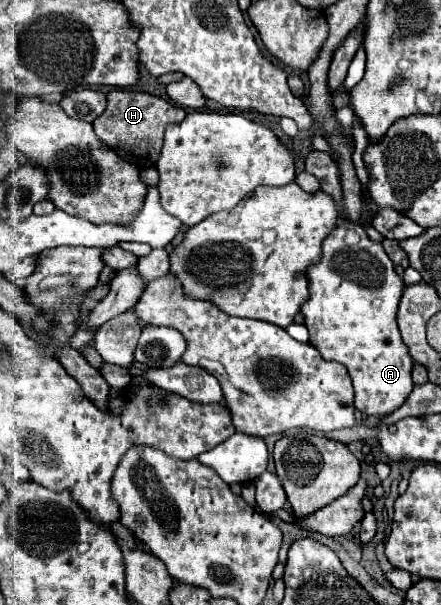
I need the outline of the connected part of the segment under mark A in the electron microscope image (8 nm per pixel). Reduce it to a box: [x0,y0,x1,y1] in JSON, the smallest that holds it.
[301,213,413,415]

